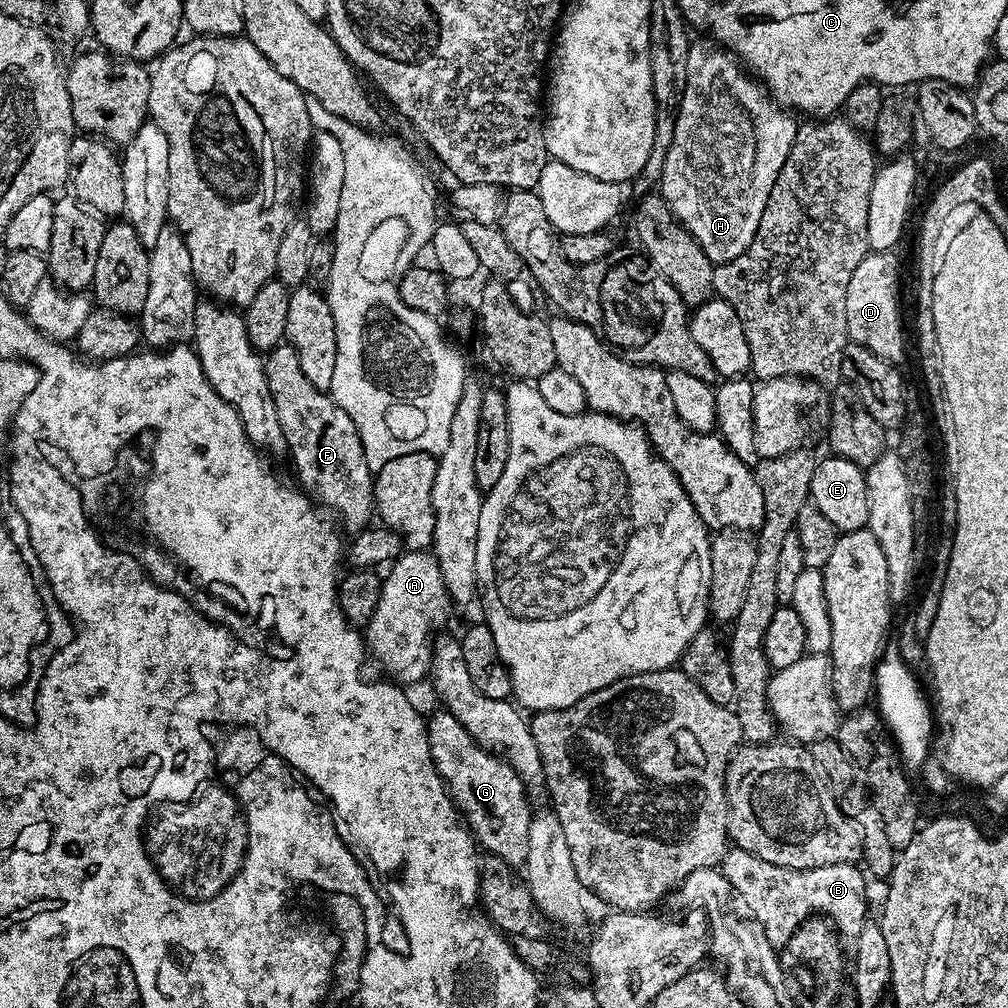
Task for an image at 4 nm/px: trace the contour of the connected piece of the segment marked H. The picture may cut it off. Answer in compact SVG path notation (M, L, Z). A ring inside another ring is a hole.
M711 38L689 43L682 91L675 109L673 142L666 154L658 192L713 265L738 258L750 246L758 222L762 222L770 190L796 141L797 121L787 115L791 116L751 75L742 71L740 61L727 48L721 48Z

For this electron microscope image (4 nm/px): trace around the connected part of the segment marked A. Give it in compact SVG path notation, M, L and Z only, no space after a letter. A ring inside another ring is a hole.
M405 551L391 561L388 570L388 577L386 574L382 580L377 608L362 635L367 655L371 659L373 656L395 683L409 686L429 675L432 660L430 641L437 630L445 627L450 597L440 573L440 563L431 551Z

